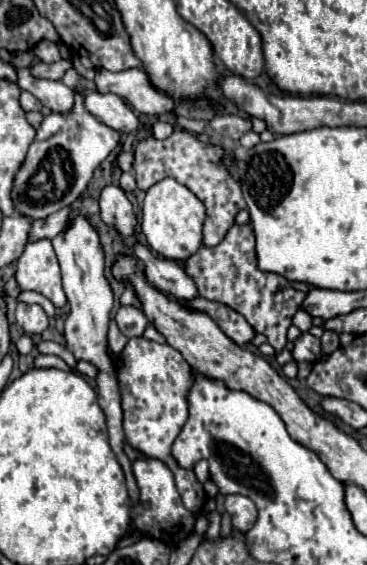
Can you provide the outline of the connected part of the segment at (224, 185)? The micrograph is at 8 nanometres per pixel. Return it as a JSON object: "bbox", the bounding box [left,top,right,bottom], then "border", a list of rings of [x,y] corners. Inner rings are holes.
{"bbox":[134,128,246,248],"border":[[[176,128],[174,134],[166,140],[156,138],[144,138],[136,146],[134,154],[134,172],[136,172],[136,184],[140,190],[148,190],[152,184],[174,178],[180,184],[188,186],[204,204],[206,204],[206,222],[204,222],[204,244],[208,248],[218,246],[226,232],[232,228],[236,214],[246,208],[246,202],[242,198],[240,184],[232,180],[228,170],[220,164],[222,150],[216,146],[206,146],[192,134],[188,134],[182,128]]]}

